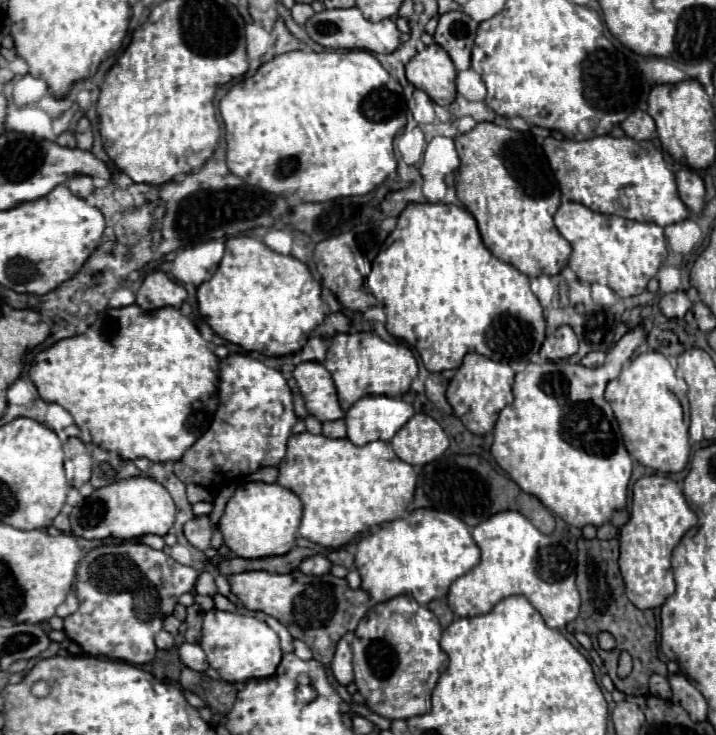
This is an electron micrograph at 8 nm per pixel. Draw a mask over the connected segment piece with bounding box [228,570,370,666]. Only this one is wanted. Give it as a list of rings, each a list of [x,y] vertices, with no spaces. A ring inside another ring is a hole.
[[[292,570],[288,574],[270,574],[270,572],[242,572],[242,574],[234,574],[228,578],[230,586],[232,586],[232,594],[236,594],[236,598],[246,606],[246,610],[262,610],[270,616],[274,616],[278,622],[282,622],[288,632],[294,638],[300,638],[308,644],[308,648],[312,650],[314,660],[330,666],[334,652],[336,652],[336,644],[338,640],[346,634],[352,632],[358,622],[364,618],[364,614],[370,608],[370,596],[358,588],[352,590],[346,582],[346,578],[334,578],[332,574],[326,576],[308,576],[302,574],[300,570]]]

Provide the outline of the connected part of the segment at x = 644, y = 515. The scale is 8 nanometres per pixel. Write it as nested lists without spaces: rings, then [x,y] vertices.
[[[652,474],[634,482],[630,520],[620,528],[620,574],[628,600],[640,608],[658,608],[674,594],[670,556],[680,538],[698,522],[678,484],[669,476]]]

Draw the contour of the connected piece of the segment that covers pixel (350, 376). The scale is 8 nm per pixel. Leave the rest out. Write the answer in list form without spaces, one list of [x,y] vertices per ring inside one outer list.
[[[370,332],[336,334],[328,348],[324,366],[332,374],[338,400],[344,410],[348,410],[354,402],[368,394],[402,396],[408,392],[412,380],[418,376],[416,358],[406,344],[390,344]]]

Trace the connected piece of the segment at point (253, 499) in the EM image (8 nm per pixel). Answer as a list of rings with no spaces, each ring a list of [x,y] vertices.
[[[248,482],[234,492],[228,500],[224,514],[220,518],[220,530],[224,544],[240,558],[264,558],[280,556],[294,548],[296,530],[302,520],[302,502],[300,498],[280,484],[266,482]]]

